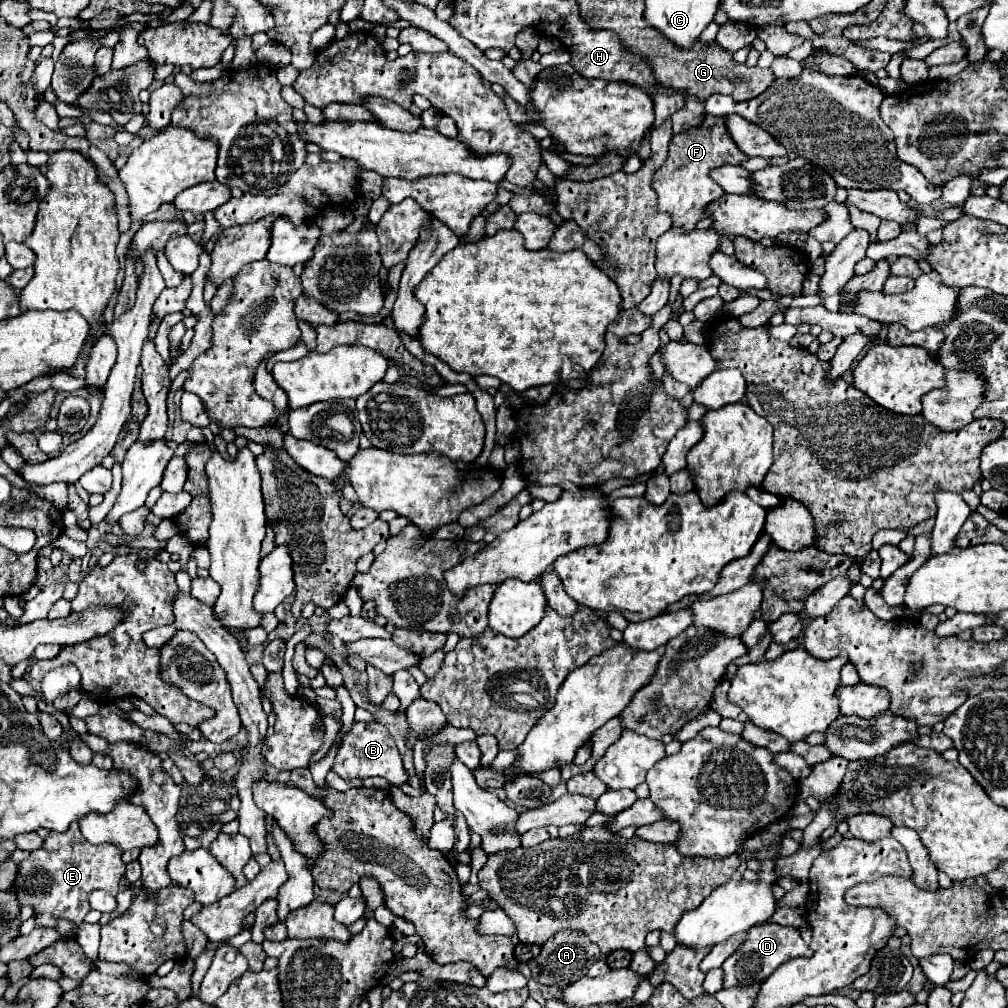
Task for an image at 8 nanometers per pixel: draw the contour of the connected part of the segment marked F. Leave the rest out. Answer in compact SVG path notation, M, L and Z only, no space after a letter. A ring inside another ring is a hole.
M705 116L699 126L675 134L669 142L669 156L653 180L659 210L673 216L673 226L691 232L695 224L705 218L705 206L725 194L723 188L709 178L709 170L723 164L739 164L745 158L747 156L731 140L725 128L725 118Z

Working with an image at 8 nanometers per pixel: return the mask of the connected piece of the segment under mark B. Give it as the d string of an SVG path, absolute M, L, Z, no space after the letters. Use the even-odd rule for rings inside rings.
M355 722L353 728L343 736L339 754L333 764L333 772L339 774L343 780L355 780L355 778L367 778L367 776L383 776L387 778L393 786L401 786L409 782L409 774L403 768L401 754L397 750L395 740L387 732L387 728L379 722L365 724L365 722Z

